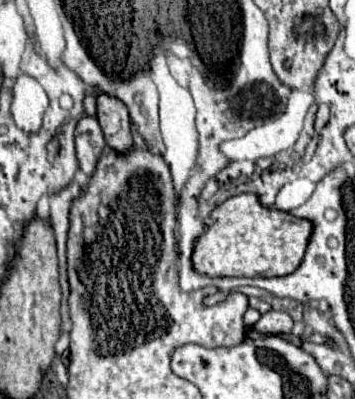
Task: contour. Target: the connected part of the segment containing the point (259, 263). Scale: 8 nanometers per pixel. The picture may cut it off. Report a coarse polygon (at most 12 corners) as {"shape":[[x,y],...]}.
{"shape":[[224,200],[194,242],[210,278],[286,276],[310,222]]}

